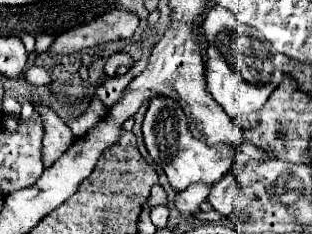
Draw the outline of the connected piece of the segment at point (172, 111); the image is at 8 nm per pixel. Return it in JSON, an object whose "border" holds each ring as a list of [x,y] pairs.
{"border":[[[153,97],[149,103],[149,109],[143,119],[143,143],[147,147],[147,153],[151,159],[163,167],[171,189],[183,191],[193,183],[205,183],[213,185],[217,183],[225,173],[229,173],[233,159],[237,157],[237,151],[219,145],[219,147],[207,147],[207,143],[195,139],[189,131],[189,121],[181,107],[167,97]]]}

